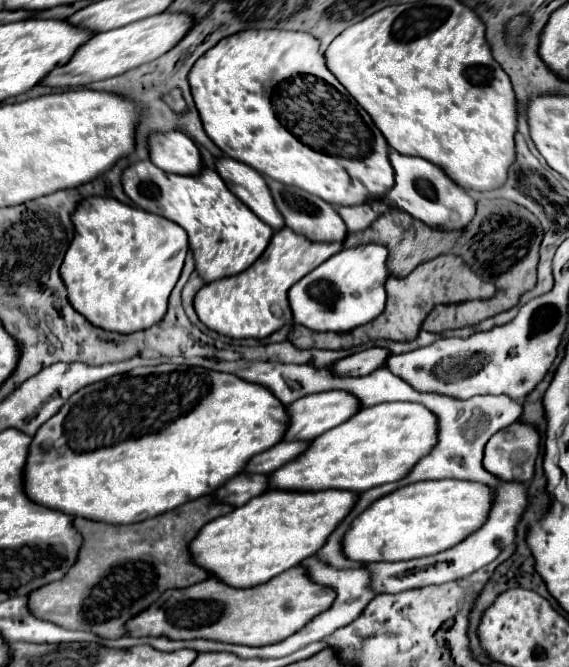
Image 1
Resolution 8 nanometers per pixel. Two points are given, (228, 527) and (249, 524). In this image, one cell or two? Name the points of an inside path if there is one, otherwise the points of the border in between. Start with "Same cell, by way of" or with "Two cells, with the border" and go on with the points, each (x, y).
Same cell, by way of (239, 530)

